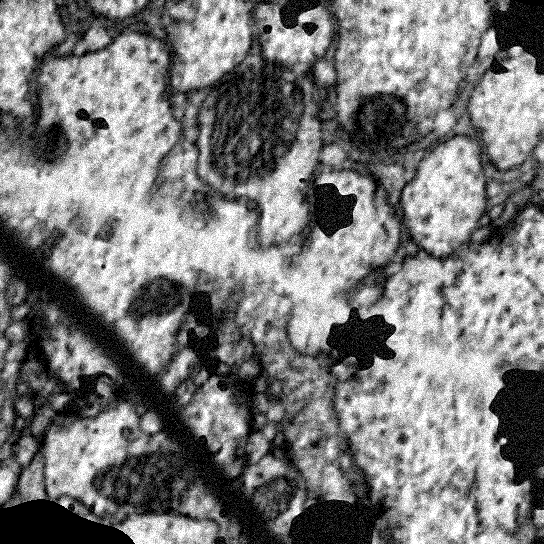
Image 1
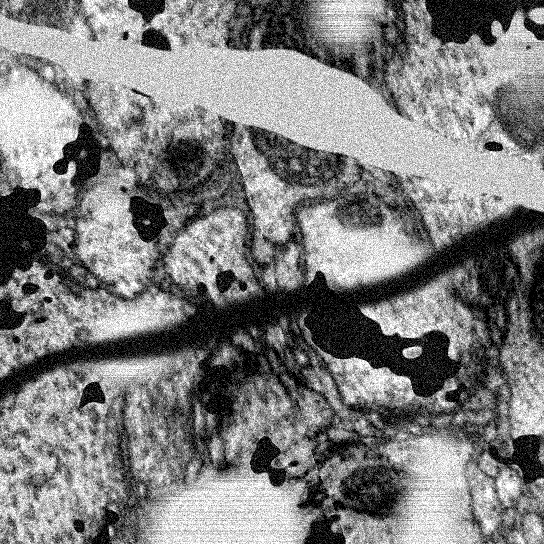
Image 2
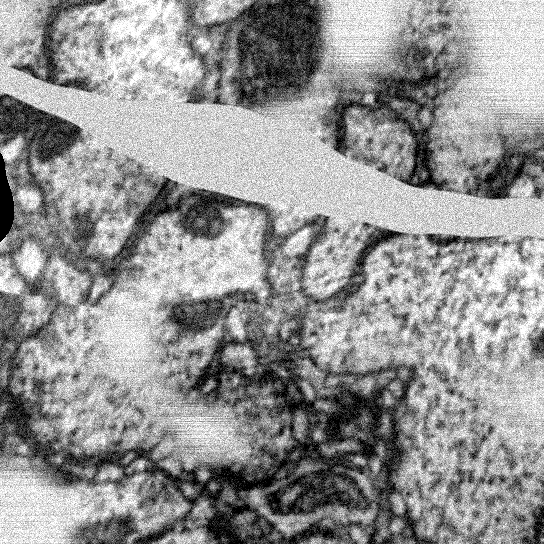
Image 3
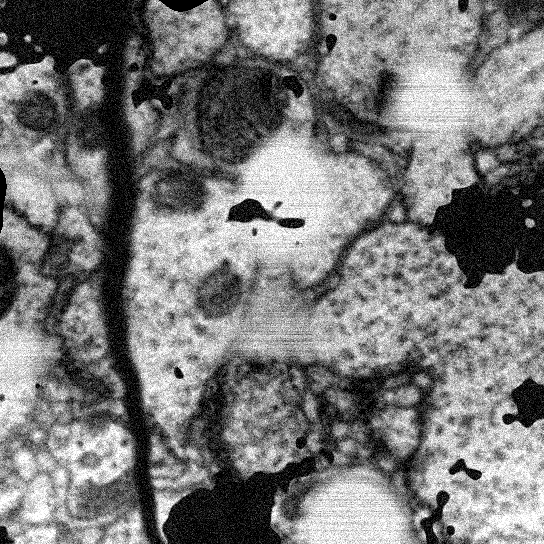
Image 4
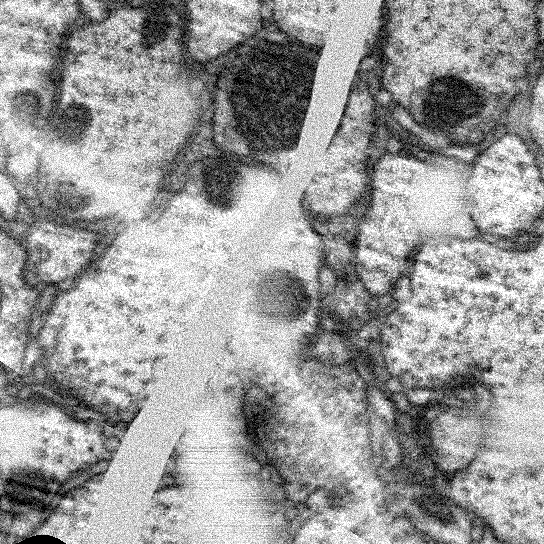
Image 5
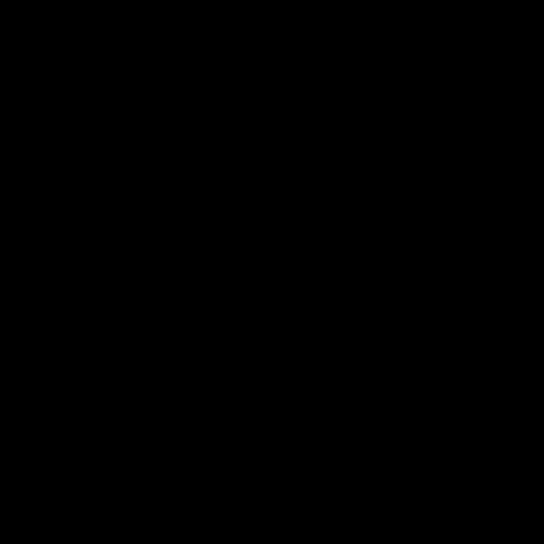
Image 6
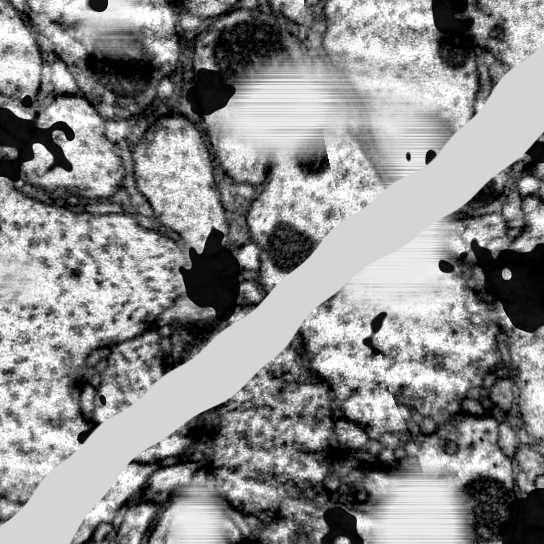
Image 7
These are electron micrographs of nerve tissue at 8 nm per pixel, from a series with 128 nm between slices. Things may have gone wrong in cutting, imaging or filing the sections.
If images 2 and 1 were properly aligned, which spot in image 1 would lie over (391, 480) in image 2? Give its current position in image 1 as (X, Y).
(131, 468)

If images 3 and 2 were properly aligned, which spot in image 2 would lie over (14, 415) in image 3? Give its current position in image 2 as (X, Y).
(482, 372)

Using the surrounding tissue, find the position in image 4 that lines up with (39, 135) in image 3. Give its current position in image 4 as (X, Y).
(70, 135)

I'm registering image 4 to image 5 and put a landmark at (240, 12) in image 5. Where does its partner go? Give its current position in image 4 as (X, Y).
(211, 21)

